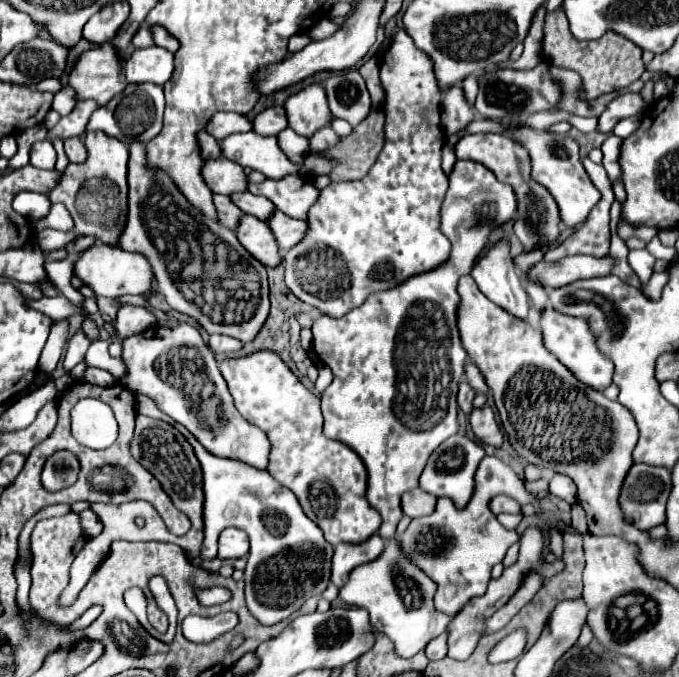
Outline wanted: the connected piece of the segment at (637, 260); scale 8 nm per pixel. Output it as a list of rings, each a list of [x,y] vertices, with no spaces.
[[[643,248],[643,250],[631,250],[629,252],[629,266],[635,270],[635,274],[641,278],[641,284],[647,284],[649,276],[653,274],[653,262],[655,258]]]

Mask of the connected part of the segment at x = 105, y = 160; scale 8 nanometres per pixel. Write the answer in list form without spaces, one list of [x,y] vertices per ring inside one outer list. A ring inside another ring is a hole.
[[[89,132],[85,138],[89,158],[83,164],[69,164],[59,186],[49,194],[51,202],[63,202],[75,220],[71,232],[43,230],[37,236],[43,252],[65,248],[75,236],[97,236],[97,240],[115,246],[127,218],[127,160],[129,152],[123,142],[105,132]]]

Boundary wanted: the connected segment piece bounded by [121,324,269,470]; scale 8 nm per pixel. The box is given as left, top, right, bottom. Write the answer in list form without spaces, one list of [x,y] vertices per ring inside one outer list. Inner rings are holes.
[[[177,324],[173,328],[155,326],[125,338],[121,346],[121,360],[127,368],[121,382],[129,390],[149,396],[165,414],[183,424],[213,456],[233,458],[247,462],[253,468],[267,470],[269,440],[263,430],[245,422],[245,418],[235,410],[227,384],[217,368],[219,364],[197,328],[191,324]],[[195,404],[199,404],[199,414],[193,412]],[[209,418],[217,420],[211,422]]]

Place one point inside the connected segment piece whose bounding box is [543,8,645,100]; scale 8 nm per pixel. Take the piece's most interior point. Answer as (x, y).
(612, 62)

